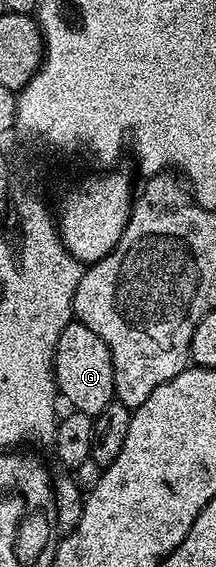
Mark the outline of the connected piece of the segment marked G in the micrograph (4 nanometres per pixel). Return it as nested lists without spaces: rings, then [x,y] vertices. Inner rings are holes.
[[[73,322],[67,324],[56,343],[56,355],[52,358],[56,386],[61,397],[72,403],[77,412],[95,417],[108,404],[113,403],[116,395],[114,386],[114,362],[106,342],[90,330],[90,326]]]

